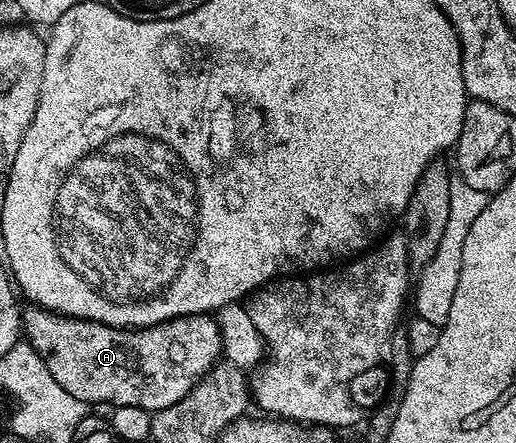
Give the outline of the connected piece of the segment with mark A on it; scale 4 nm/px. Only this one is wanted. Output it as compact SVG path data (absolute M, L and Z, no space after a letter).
M26 309L23 314L24 337L33 345L35 352L39 352L43 364L47 364L47 372L51 372L51 376L55 376L55 384L59 384L59 388L63 388L63 392L75 396L78 404L98 402L99 405L107 406L107 408L130 405L132 408L141 408L150 412L171 408L171 404L183 400L183 396L187 396L187 392L191 392L191 388L197 384L197 381L208 372L223 354L221 333L217 327L217 321L209 314L188 314L182 318L172 318L170 322L161 322L157 326L142 326L135 330L126 330L120 326L105 326L103 323L93 322L89 318L71 318L64 314L57 314L54 310L29 309L33 310L28 311Z

